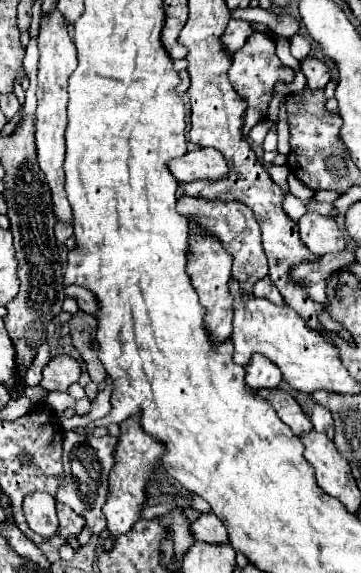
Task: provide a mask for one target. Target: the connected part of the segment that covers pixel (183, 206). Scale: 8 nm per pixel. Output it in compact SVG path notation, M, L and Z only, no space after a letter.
M182 196L178 200L178 212L188 216L188 218L194 216L198 220L198 224L202 228L206 228L210 234L214 234L224 244L226 252L234 256L232 274L240 282L244 294L250 294L254 282L268 274L266 254L264 254L262 244L260 244L260 228L258 228L258 222L254 220L254 214L250 212L248 206L244 206L242 202L222 202L222 200Z

